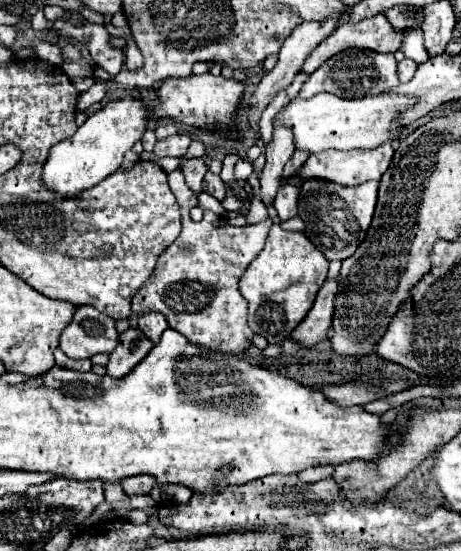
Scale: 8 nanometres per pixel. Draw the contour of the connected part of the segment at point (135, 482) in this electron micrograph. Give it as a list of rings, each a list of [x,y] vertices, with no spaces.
[[[136,475],[132,478],[126,478],[122,482],[122,488],[126,494],[134,496],[134,494],[150,494],[150,490],[154,488],[156,479],[150,475]]]

